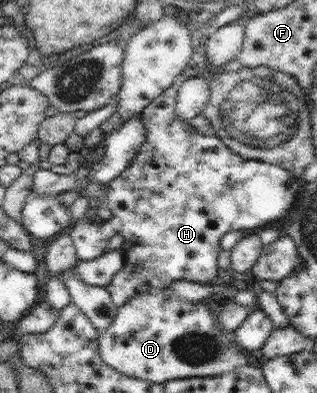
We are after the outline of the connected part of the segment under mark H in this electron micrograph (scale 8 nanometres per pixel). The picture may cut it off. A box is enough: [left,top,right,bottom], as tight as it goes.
[101,86,301,308]

